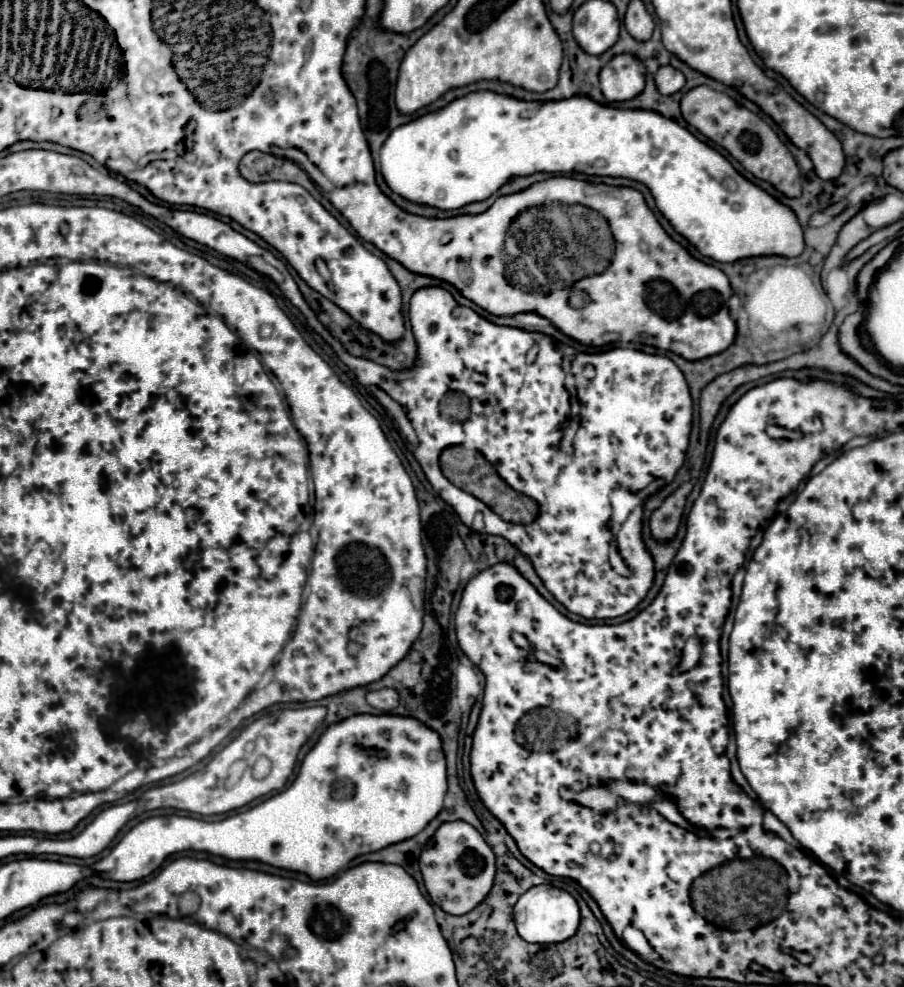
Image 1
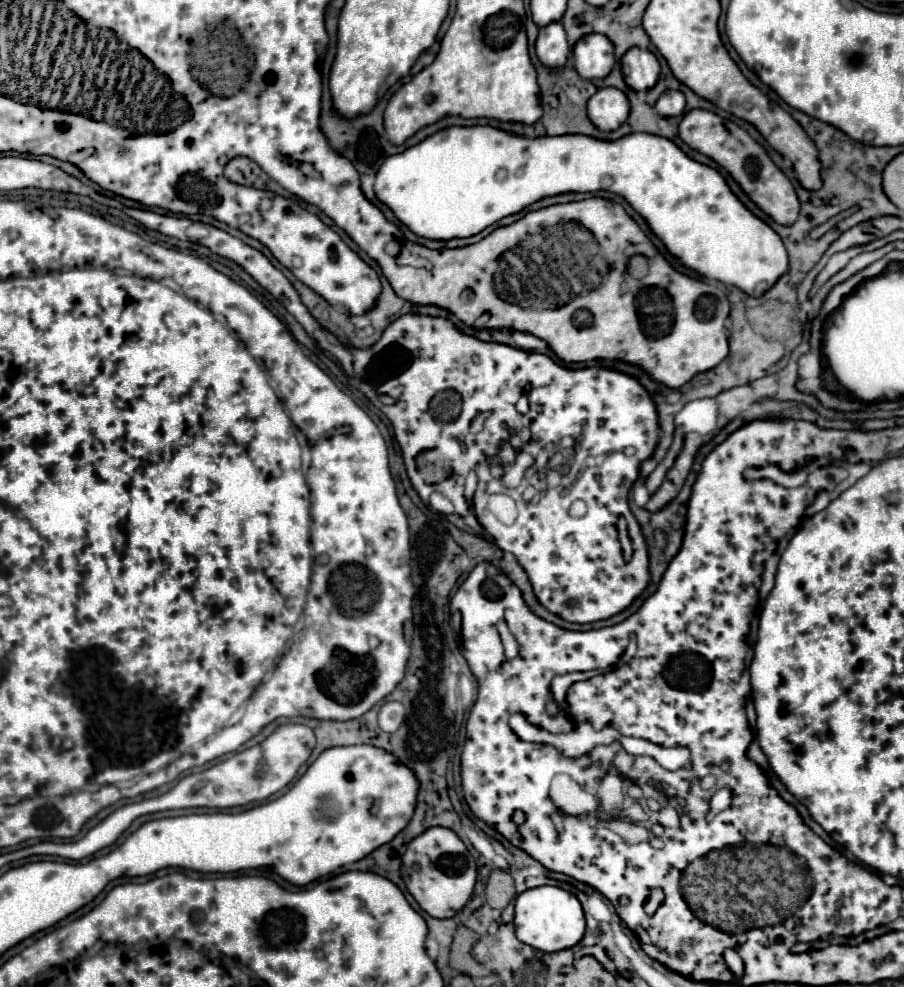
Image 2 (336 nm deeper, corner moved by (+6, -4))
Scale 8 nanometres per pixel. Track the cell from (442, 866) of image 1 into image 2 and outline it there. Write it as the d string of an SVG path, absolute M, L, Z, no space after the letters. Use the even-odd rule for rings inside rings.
M430 827L410 841L402 857L402 879L422 911L436 919L454 917L470 899L476 883L476 861L462 839L446 827Z

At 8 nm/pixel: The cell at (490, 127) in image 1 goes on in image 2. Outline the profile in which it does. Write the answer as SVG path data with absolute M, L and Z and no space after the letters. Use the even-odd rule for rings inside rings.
M490 125L450 127L402 153L386 157L374 183L376 197L386 203L410 231L428 239L470 237L542 197L598 189L622 195L634 211L648 221L650 229L664 241L674 257L708 279L730 283L748 295L756 295L758 285L772 287L788 269L788 255L778 233L742 205L716 169L690 159L666 137L650 133L630 133L616 141L602 141L588 135L524 137Z

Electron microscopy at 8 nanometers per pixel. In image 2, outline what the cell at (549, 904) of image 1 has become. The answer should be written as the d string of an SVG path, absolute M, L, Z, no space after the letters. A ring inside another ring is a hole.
M534 887L516 897L516 913L514 913L516 937L540 951L552 953L574 947L586 929L584 911L576 895L560 889L560 887Z

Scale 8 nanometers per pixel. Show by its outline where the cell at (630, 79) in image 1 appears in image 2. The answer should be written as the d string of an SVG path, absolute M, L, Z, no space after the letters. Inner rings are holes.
M616 87L598 89L588 101L588 117L600 131L618 129L630 113L628 97Z

